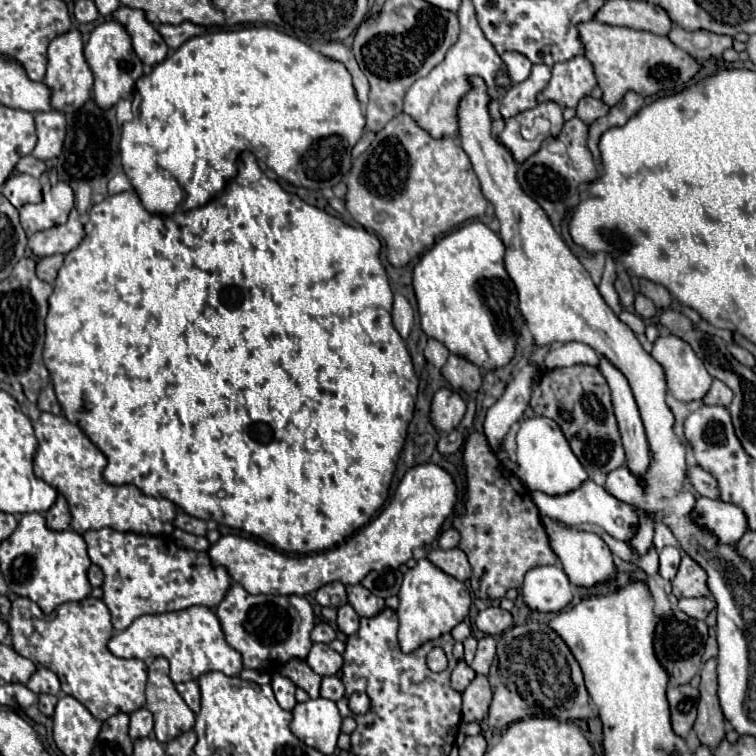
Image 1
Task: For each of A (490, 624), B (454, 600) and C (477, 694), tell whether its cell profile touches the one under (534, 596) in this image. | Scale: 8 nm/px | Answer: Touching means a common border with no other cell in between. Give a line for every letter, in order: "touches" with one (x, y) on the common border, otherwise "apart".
A: apart
B: apart
C: apart

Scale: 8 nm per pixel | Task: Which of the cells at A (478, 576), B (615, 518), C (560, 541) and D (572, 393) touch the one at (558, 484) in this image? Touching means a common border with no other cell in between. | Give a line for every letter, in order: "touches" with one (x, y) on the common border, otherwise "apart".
A: touches (522, 482)
B: touches (560, 494)
C: apart
D: touches (567, 440)

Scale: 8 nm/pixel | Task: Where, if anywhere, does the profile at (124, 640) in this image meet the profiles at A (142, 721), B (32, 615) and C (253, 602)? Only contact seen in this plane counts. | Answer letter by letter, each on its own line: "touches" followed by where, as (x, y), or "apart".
A: apart
B: touches (121, 657)
C: touches (226, 639)

